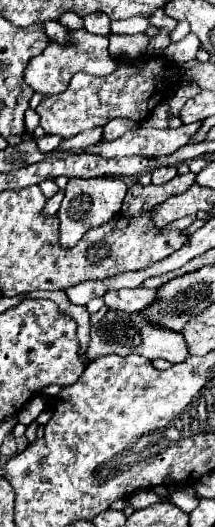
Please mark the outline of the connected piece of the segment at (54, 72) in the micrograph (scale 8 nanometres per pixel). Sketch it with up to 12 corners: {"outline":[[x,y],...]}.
{"outline":[[68,30],[50,40],[24,80],[44,96],[62,94],[76,72],[108,76],[118,62],[106,36]]}

